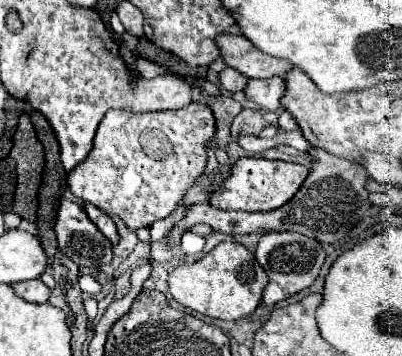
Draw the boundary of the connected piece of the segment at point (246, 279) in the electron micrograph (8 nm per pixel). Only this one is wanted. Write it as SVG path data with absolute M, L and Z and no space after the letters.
M223 241L211 249L205 257L195 263L179 263L167 277L169 293L183 307L201 313L211 319L235 321L251 315L261 303L261 291L267 283L263 267L259 267L253 253L249 253L241 243Z

